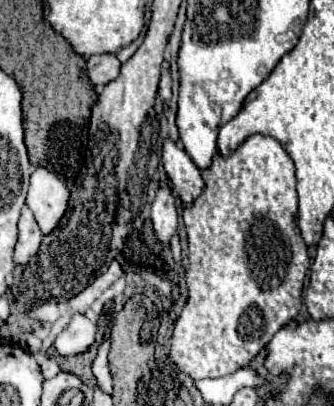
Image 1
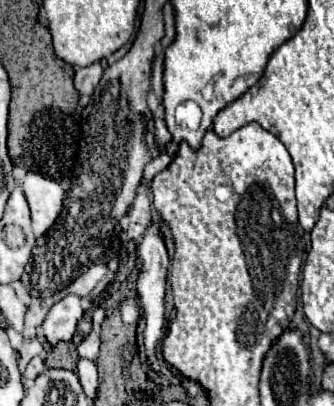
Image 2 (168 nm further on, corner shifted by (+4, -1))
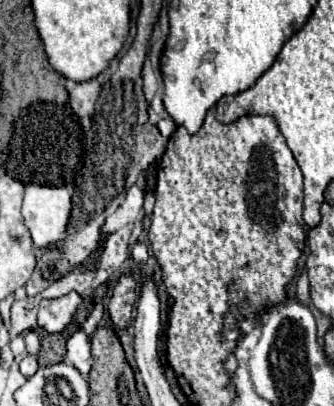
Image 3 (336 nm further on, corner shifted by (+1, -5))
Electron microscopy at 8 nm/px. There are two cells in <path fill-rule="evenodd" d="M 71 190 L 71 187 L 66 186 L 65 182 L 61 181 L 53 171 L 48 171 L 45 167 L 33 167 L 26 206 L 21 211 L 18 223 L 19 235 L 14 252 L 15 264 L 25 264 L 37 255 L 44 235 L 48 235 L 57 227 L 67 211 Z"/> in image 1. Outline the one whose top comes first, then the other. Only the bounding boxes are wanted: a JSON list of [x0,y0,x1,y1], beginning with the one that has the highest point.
[[26,167,71,235],[15,206,44,264]]

